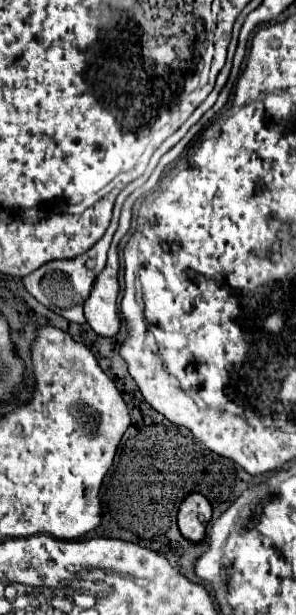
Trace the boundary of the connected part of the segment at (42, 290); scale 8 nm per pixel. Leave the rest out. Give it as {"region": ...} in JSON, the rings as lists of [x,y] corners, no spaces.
{"region":[[[71,259],[71,261],[51,261],[31,275],[23,277],[25,289],[47,309],[53,313],[65,317],[71,323],[85,323],[83,317],[83,303],[91,293],[91,287],[97,279],[97,275],[103,271],[107,259]]]}

